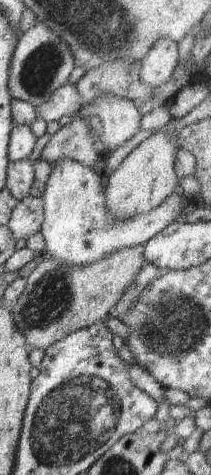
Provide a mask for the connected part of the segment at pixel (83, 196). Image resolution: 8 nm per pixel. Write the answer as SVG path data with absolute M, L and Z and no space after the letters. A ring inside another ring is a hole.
M63 159L53 163L42 195L44 218L40 232L45 241L42 256L53 257L59 263L71 267L85 267L123 247L144 245L175 222L177 215L185 208L185 194L182 195L176 190L163 203L143 215L117 219L107 211L104 185L104 176L98 175L93 168L75 159Z

